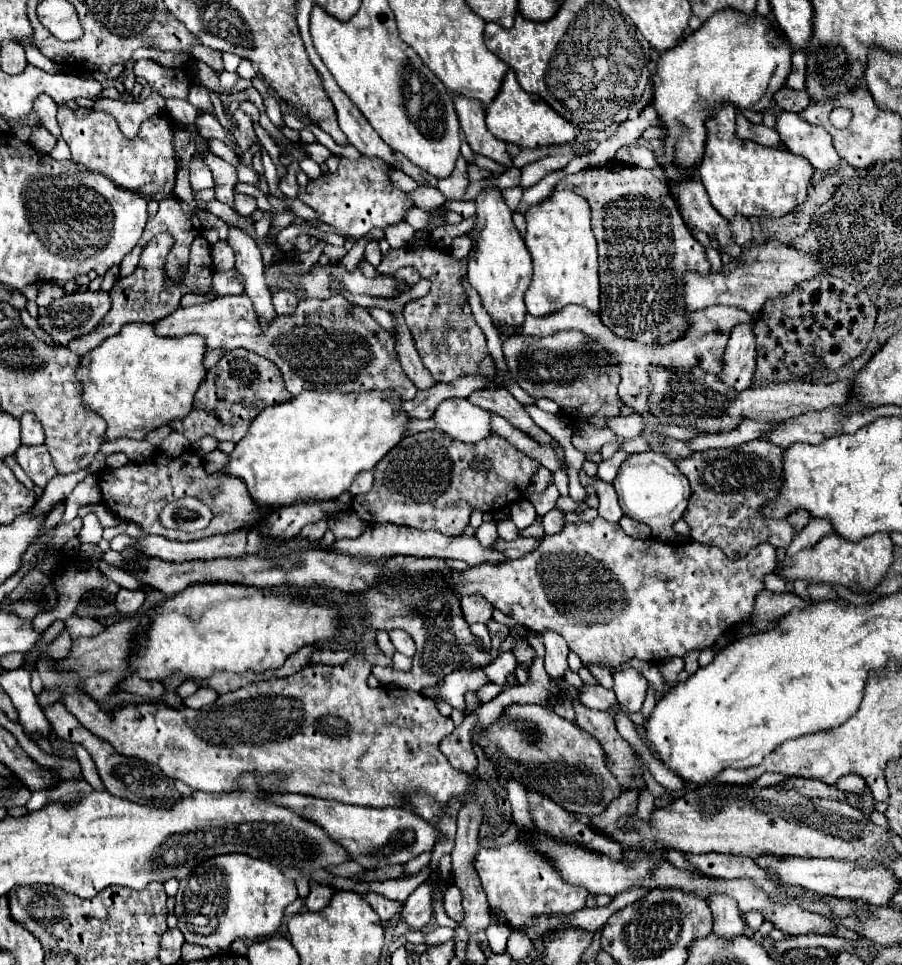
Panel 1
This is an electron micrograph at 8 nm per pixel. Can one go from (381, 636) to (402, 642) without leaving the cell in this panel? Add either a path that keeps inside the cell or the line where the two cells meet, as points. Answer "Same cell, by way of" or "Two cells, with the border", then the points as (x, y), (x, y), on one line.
Two cells, with the border (388, 631), (391, 643), (394, 645), (395, 652)

